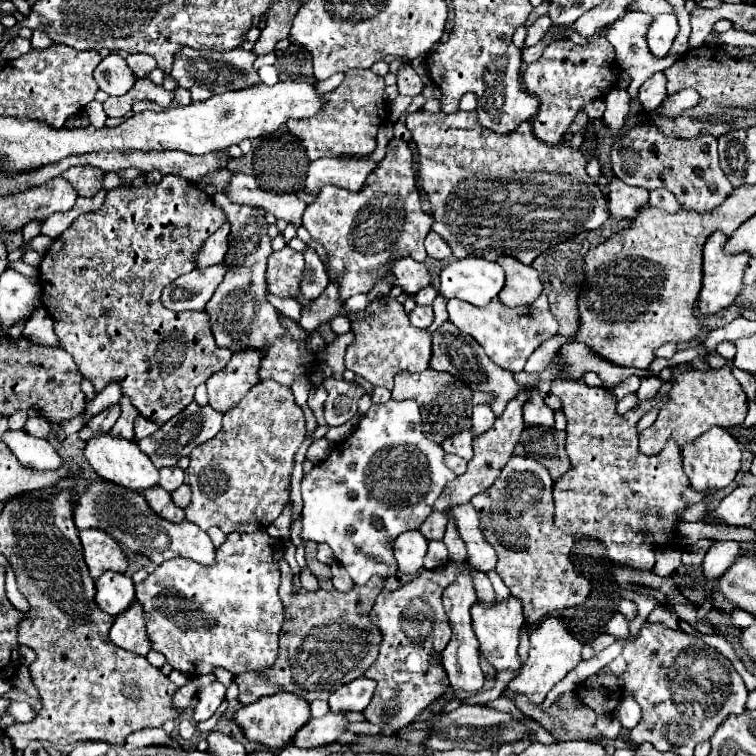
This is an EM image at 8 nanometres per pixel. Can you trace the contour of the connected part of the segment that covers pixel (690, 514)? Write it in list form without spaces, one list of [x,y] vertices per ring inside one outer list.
[[[701,502],[701,504],[687,506],[687,508],[681,512],[679,520],[681,520],[681,522],[697,522],[697,520],[703,518],[703,514],[705,514],[705,504]]]

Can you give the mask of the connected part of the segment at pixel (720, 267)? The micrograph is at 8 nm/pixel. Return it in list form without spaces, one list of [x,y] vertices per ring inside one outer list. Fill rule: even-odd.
[[[715,232],[711,234],[711,238],[707,238],[703,246],[703,288],[697,300],[697,308],[703,316],[713,316],[719,310],[727,308],[735,300],[735,294],[739,294],[739,286],[743,286],[743,270],[749,258],[747,254],[737,254],[737,256],[723,254],[725,242],[727,242],[727,236]]]

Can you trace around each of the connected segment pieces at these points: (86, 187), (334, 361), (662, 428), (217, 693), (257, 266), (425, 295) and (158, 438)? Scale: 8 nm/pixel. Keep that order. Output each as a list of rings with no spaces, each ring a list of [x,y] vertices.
[[[73,166],[61,174],[75,190],[79,196],[93,198],[103,182],[103,170],[95,166]]]
[[[351,332],[343,334],[343,336],[337,336],[327,348],[325,348],[325,362],[327,366],[333,370],[333,372],[345,372],[345,364],[343,364],[343,358],[345,358],[345,350],[351,342]]]
[[[725,364],[717,370],[687,370],[673,372],[671,376],[673,388],[669,390],[669,401],[661,408],[653,426],[645,428],[639,434],[639,448],[643,454],[659,454],[665,448],[669,438],[675,440],[677,448],[683,450],[685,444],[691,444],[697,436],[705,434],[713,426],[721,426],[725,430],[741,424],[747,416],[747,396],[741,390],[741,384],[731,372],[731,366]]]
[[[213,682],[211,686],[203,686],[197,692],[197,704],[193,708],[193,720],[203,722],[203,720],[211,718],[223,700],[225,700],[225,686],[221,682]]]
[[[219,194],[213,198],[219,208],[225,210],[227,220],[231,224],[231,238],[229,238],[229,252],[225,256],[227,274],[219,288],[215,290],[213,298],[207,302],[205,312],[211,316],[211,328],[219,346],[229,350],[243,350],[243,346],[267,346],[267,358],[263,358],[259,368],[261,380],[275,380],[279,384],[291,386],[295,380],[303,376],[311,376],[317,370],[317,356],[307,354],[305,358],[299,354],[297,342],[291,334],[281,326],[279,312],[267,300],[267,282],[265,282],[265,268],[267,258],[271,256],[271,240],[267,236],[267,222],[265,212],[261,208],[251,208],[247,204],[235,204],[229,196]]]
[[[425,286],[421,292],[417,292],[415,294],[415,302],[419,304],[419,306],[429,306],[433,300],[435,300],[435,296],[439,294],[439,290],[437,290],[437,286]]]
[[[195,402],[191,406],[187,406],[187,410],[183,410],[183,414],[177,414],[175,418],[171,418],[169,422],[165,422],[155,434],[137,440],[137,446],[141,448],[143,454],[147,454],[151,458],[151,462],[157,468],[163,466],[175,466],[179,458],[189,456],[191,450],[207,440],[211,440],[219,430],[221,430],[221,418],[223,414],[217,414],[215,410],[211,410],[209,406],[201,408]]]

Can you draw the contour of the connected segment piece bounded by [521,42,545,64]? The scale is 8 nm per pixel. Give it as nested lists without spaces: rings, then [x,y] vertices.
[[[539,42],[539,44],[535,44],[535,46],[525,48],[525,50],[523,50],[523,56],[521,56],[521,58],[523,58],[523,62],[525,62],[525,64],[535,62],[535,60],[539,58],[539,54],[543,52],[543,48],[545,48],[545,44],[541,44],[541,42]]]

